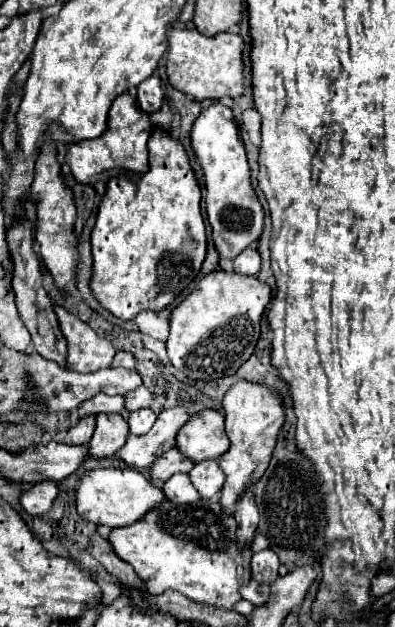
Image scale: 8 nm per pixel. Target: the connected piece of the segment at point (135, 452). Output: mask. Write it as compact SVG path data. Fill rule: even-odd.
M186 407L164 409L146 435L128 435L128 441L120 449L118 457L136 469L150 467L150 463L154 463L154 459L158 459L162 451L170 451L176 447L176 435L182 425L186 425L190 415L192 413Z

